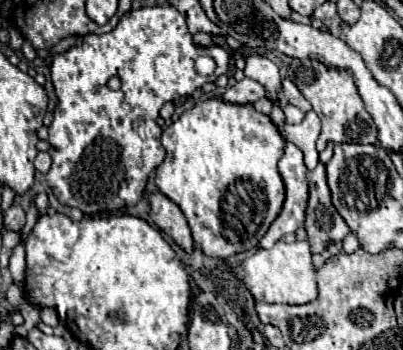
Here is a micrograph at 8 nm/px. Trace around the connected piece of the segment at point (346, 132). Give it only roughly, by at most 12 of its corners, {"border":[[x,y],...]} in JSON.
{"border":[[292,59],[290,81],[322,121],[328,143],[378,143],[354,79]]}

